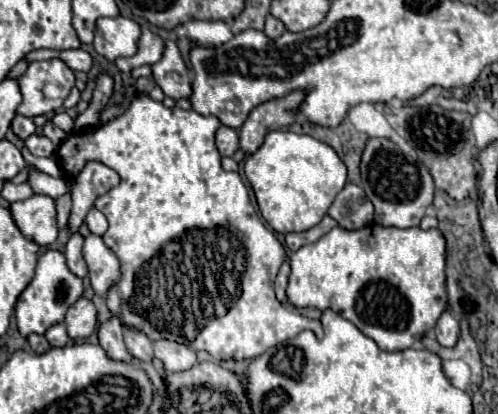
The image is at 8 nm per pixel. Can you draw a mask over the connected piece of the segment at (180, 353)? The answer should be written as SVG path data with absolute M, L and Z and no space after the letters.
M156 341L154 343L154 355L156 359L160 359L164 363L164 371L166 373L174 373L174 371L186 371L192 365L196 365L196 353L180 343L174 341Z

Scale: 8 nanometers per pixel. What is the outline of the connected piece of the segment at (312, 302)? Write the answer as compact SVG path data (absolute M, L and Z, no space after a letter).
M368 225L368 227L356 229L356 231L346 231L346 229L342 229L342 227L334 227L332 231L328 231L328 235L320 237L316 243L304 245L304 247L300 247L296 253L292 253L292 257L290 257L292 273L290 273L290 281L288 281L288 289L286 289L286 297L288 297L286 303L288 303L290 307L296 307L296 309L304 309L304 307L314 307L314 309L320 309L320 311L334 309L338 315L342 315L344 319L348 319L350 323L354 323L364 335L368 335L370 339L374 339L380 349L384 349L384 351L402 351L402 349L412 347L412 343L414 343L416 339L422 339L424 333L436 325L436 319L438 319L438 317L442 315L442 311L446 309L448 295L446 295L446 275L444 275L446 259L444 259L444 255L446 255L446 243L444 243L444 237L440 235L438 229L422 231L422 229L418 229L418 227L412 227L412 229L396 229L396 227Z

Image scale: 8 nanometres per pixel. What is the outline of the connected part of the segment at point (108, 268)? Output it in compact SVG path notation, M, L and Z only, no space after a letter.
M88 235L84 239L82 255L84 255L84 261L90 271L88 277L90 277L90 285L92 285L94 293L104 297L108 287L114 285L120 275L120 263L118 263L116 255L104 245L102 237L98 237L98 235Z

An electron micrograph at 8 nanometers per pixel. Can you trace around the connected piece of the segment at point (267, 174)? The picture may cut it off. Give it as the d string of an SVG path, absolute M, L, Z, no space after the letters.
M270 131L264 145L246 159L244 173L254 189L266 223L278 233L308 231L326 215L336 195L346 185L346 167L338 153L310 137L292 131Z

